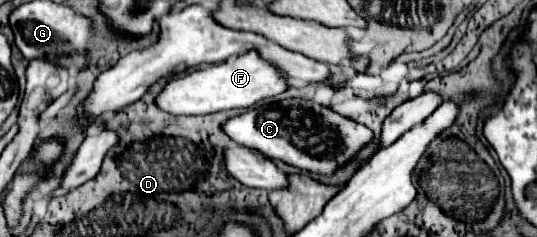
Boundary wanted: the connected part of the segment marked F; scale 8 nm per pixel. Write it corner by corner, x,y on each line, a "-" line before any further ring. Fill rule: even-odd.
250,49
244,55
230,57
228,61
194,71
186,77
172,79
156,97
156,105
172,115
208,115
226,109
240,109
258,103
260,99
280,95
288,89
286,75
280,69

